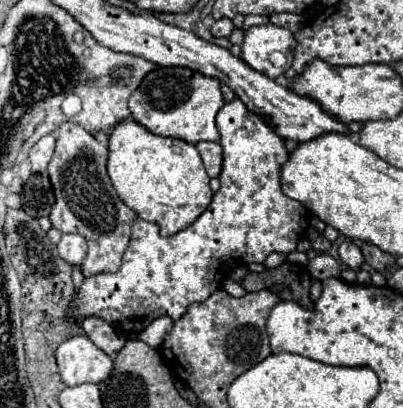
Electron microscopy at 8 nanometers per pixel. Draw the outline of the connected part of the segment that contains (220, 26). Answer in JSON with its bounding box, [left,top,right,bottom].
[211,19,235,37]

